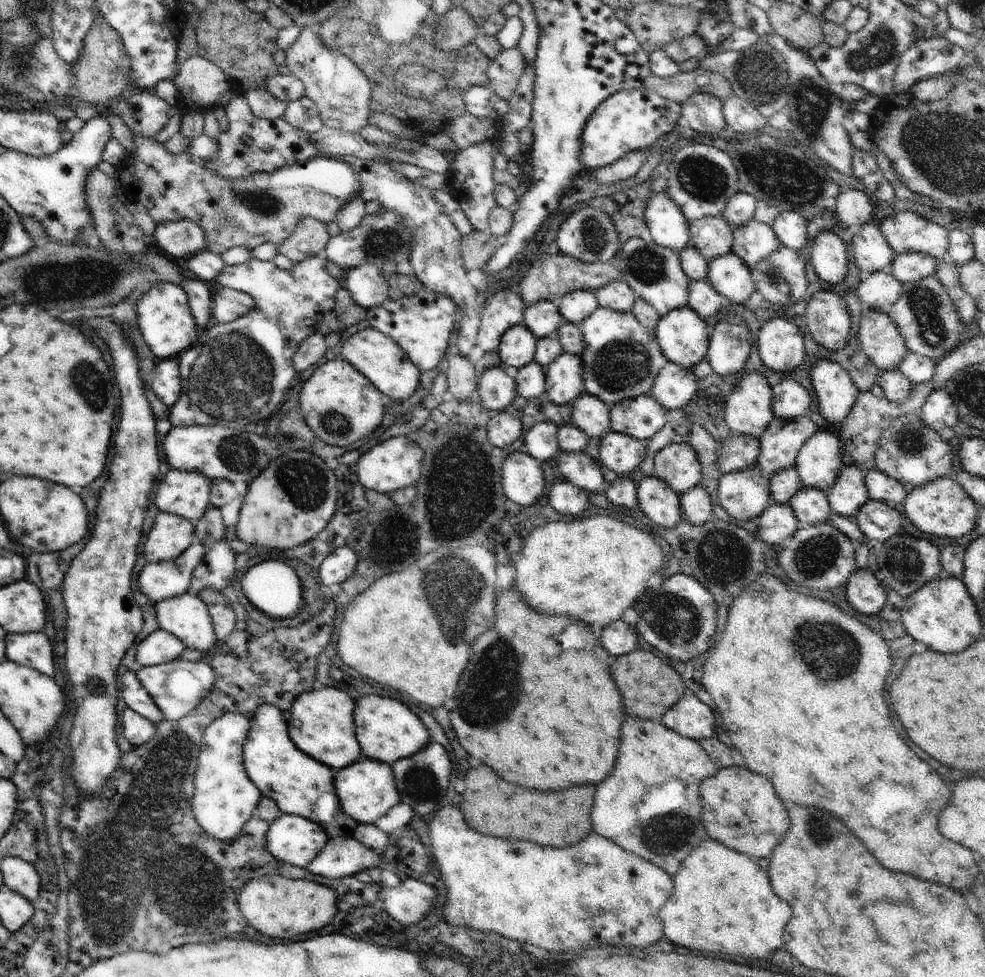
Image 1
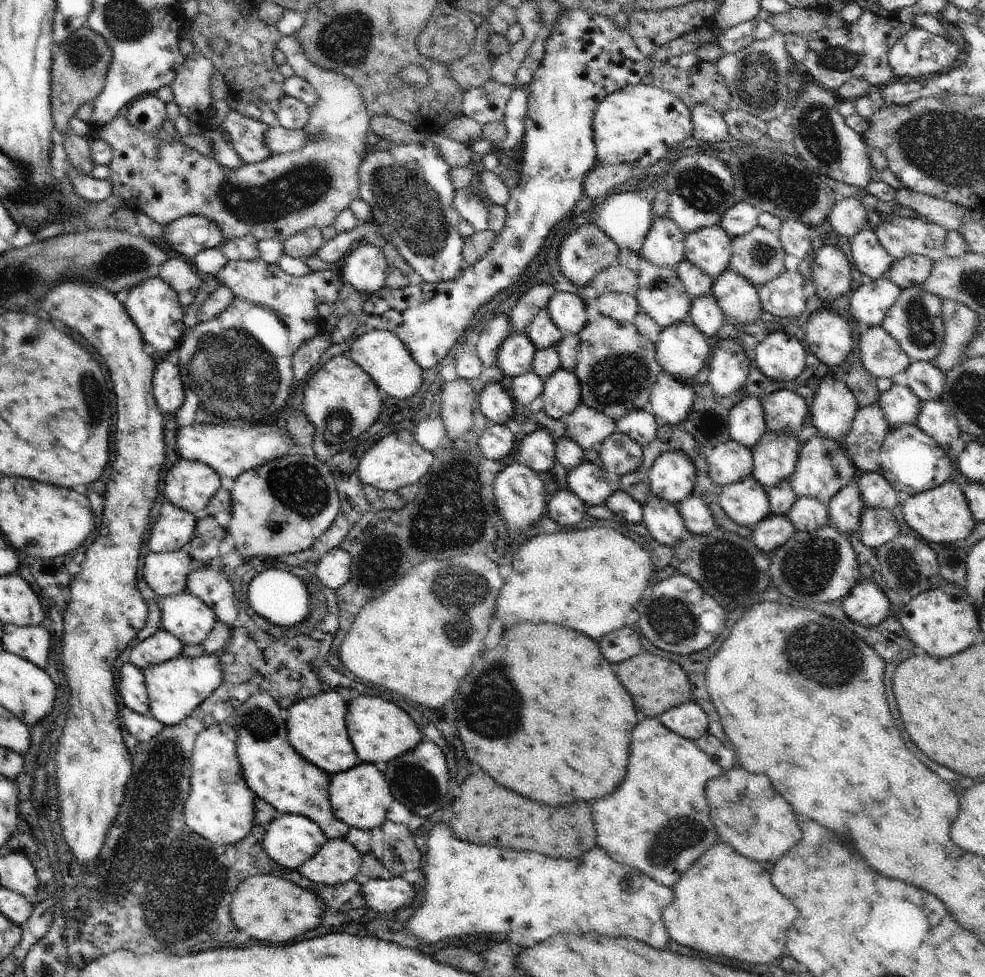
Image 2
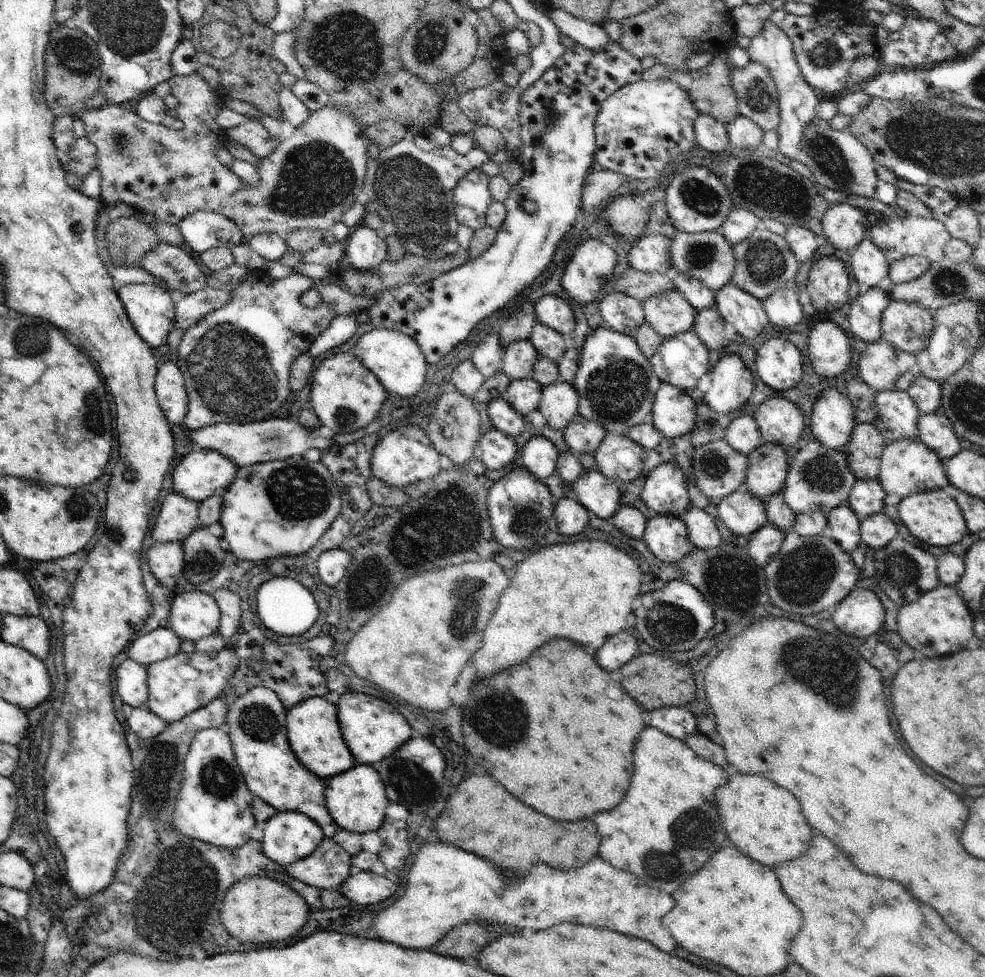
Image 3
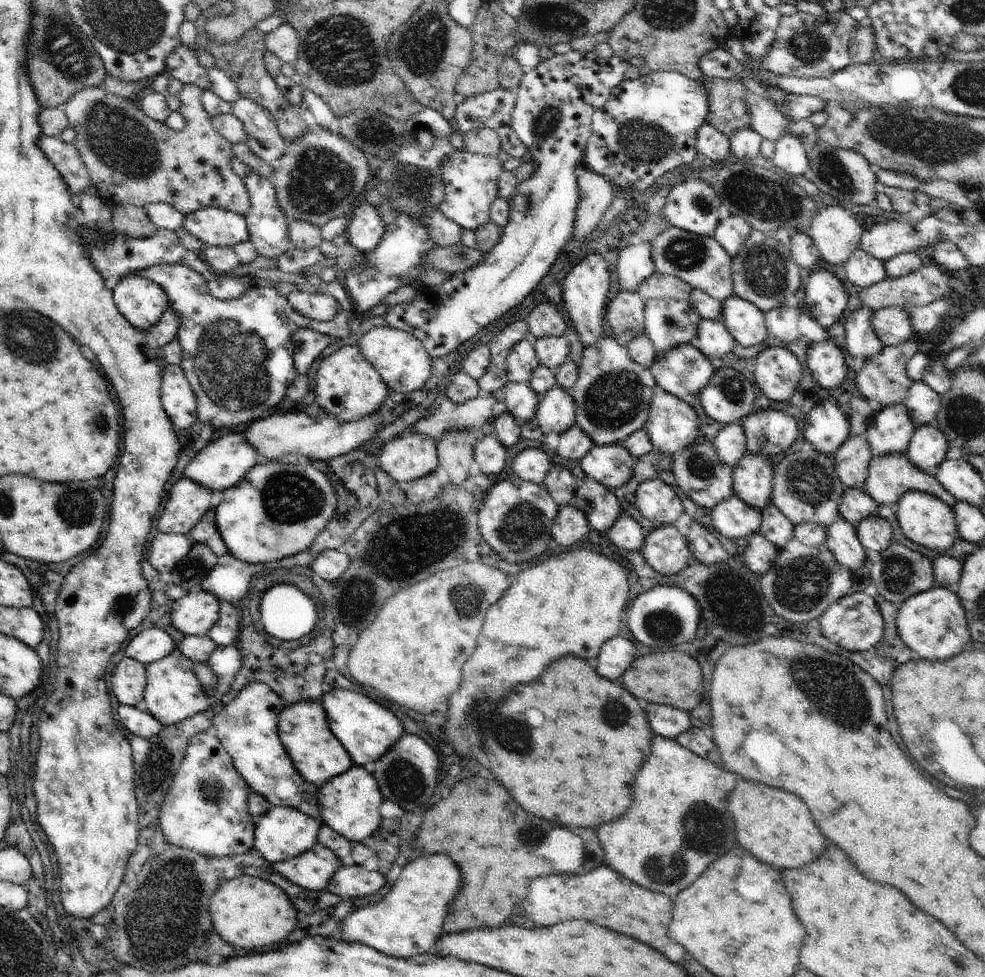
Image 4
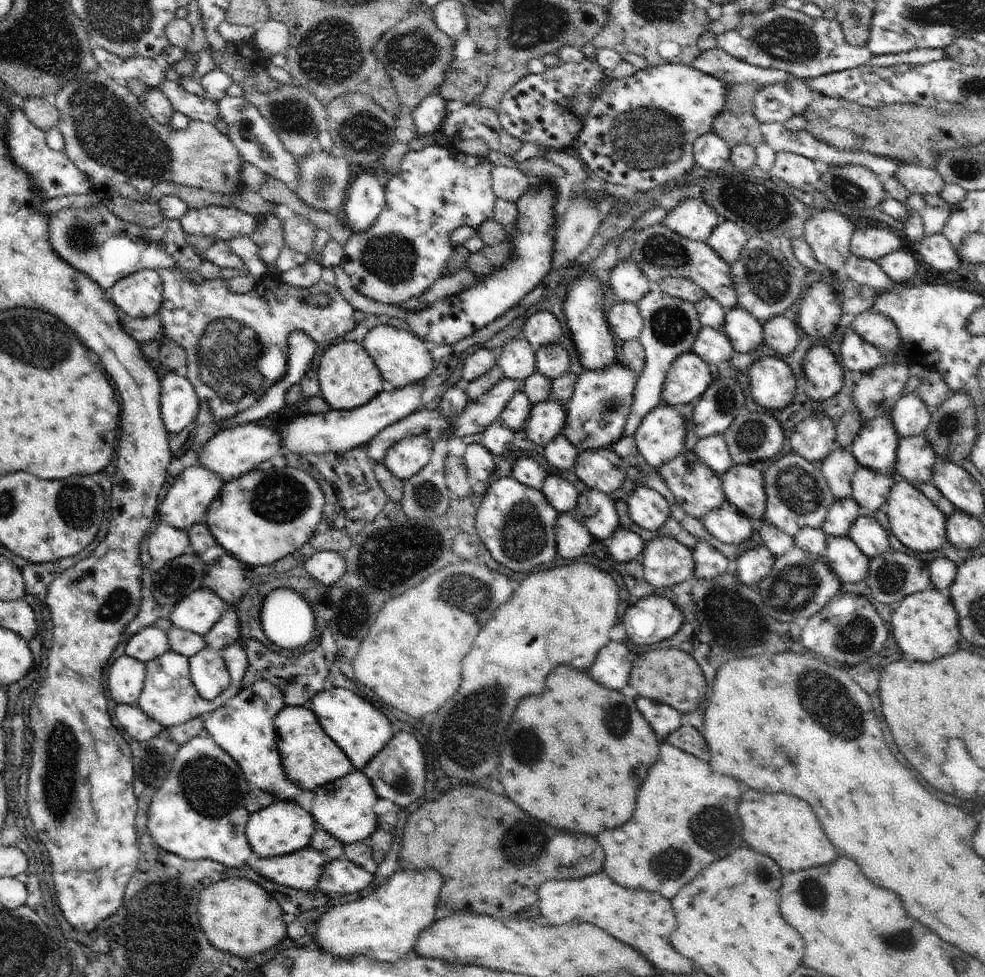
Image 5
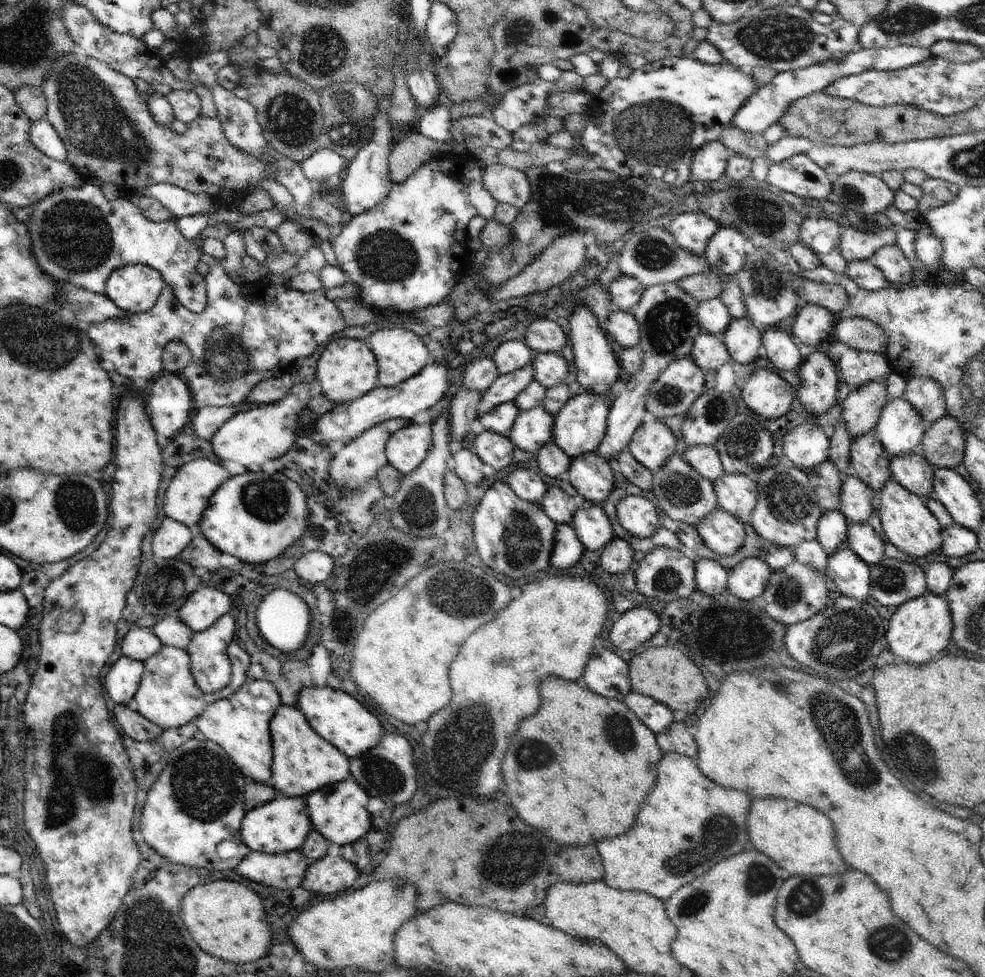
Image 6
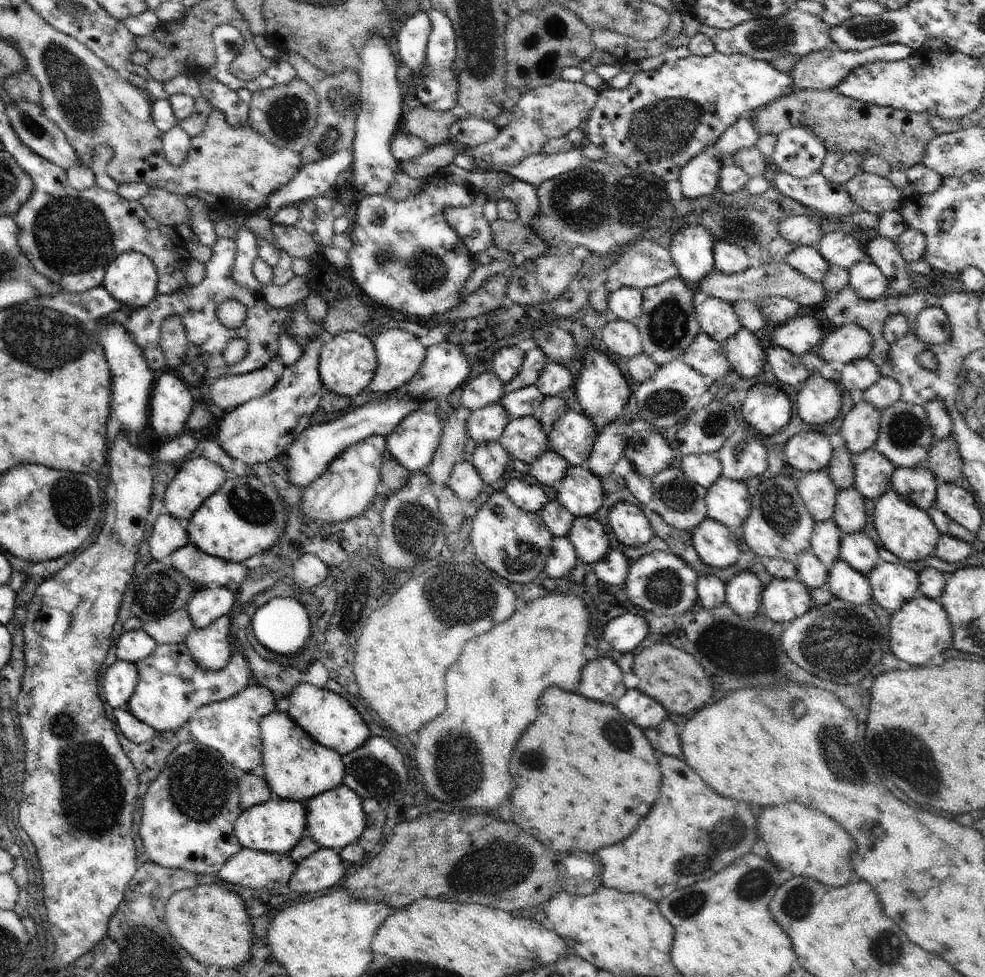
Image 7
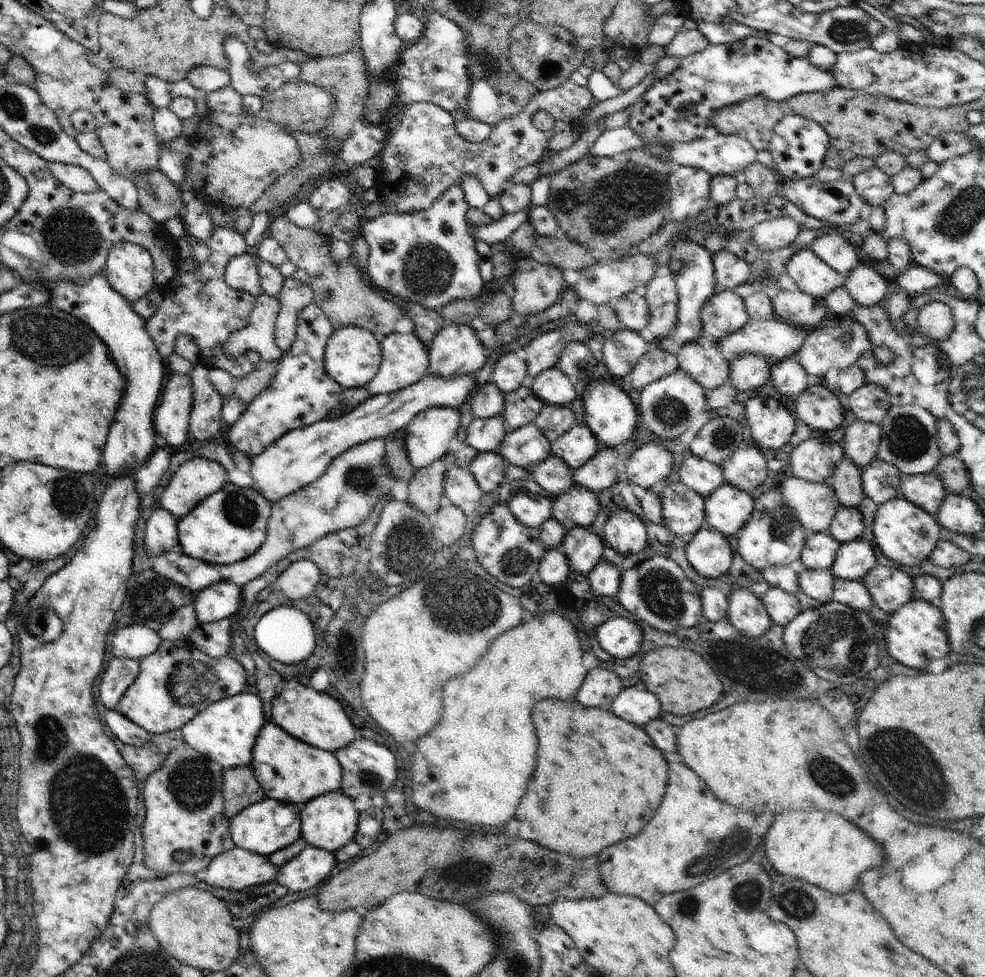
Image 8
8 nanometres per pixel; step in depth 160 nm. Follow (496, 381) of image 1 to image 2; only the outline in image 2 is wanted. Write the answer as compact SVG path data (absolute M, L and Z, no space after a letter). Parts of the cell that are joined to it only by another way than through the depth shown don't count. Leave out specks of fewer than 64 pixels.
M487 382L478 386L480 390L480 412L495 423L504 424L513 419L514 400L509 392L498 382Z

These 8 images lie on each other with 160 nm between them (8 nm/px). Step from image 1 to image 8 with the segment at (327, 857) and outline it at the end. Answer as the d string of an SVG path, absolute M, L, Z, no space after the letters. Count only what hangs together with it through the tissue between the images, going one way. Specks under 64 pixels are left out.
M242 847L215 856L209 865L195 874L210 886L222 886L230 890L242 890L246 887L275 881L280 867L269 856L264 856Z

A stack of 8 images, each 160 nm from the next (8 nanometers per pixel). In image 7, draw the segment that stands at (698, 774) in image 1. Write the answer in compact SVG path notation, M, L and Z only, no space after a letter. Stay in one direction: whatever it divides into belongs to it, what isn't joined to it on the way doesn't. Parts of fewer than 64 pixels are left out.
M662 754L660 770L662 770L660 796L656 804L650 808L648 816L640 820L638 830L626 840L598 850L598 856L603 864L601 877L605 887L623 893L640 893L655 903L674 892L676 888L681 889L712 878L736 859L750 853L754 842L758 840L757 822L750 806L720 796L688 766L684 758Z

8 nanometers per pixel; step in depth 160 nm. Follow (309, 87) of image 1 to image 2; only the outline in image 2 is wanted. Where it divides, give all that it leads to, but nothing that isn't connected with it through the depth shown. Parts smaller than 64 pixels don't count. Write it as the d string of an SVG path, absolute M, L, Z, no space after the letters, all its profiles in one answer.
M290 35L282 37L277 44L277 48L282 50L286 56L286 62L292 67L295 74L300 78L306 79L317 92L318 100L313 107L311 107L311 117L304 126L304 130L309 132L309 143L301 151L292 151L289 153L280 153L279 155L272 155L270 158L263 160L261 163L253 164L253 166L243 166L240 169L232 170L227 166L221 165L214 157L202 156L197 150L188 148L185 144L182 144L178 139L171 137L163 128L160 129L155 135L149 135L142 132L139 128L132 126L125 118L124 114L120 113L116 118L112 119L107 125L101 128L101 131L96 138L104 139L113 148L113 159L109 164L110 182L113 186L113 195L121 198L126 207L133 209L137 213L144 213L154 220L159 222L162 226L166 226L184 215L200 215L211 220L222 233L225 241L230 239L239 239L246 235L254 235L257 240L262 239L276 239L283 243L296 233L302 232L310 227L322 228L323 226L330 226L334 224L334 221L338 218L340 212L342 212L349 204L359 198L359 186L360 186L360 174L359 166L363 162L363 158L368 154L366 150L366 132L369 130L369 122L372 116L370 116L368 109L365 107L365 100L361 91L361 88L353 83L350 79L346 78L344 74L322 68L316 63L313 63L306 54L306 51L301 48L301 44L296 35Z

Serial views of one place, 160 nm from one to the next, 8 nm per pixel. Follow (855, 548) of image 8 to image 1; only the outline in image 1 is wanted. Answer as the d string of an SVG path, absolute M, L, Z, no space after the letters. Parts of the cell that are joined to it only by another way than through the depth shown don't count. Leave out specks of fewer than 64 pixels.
M867 501L857 513L856 522L867 541L876 540L884 543L902 531L899 512L880 501Z

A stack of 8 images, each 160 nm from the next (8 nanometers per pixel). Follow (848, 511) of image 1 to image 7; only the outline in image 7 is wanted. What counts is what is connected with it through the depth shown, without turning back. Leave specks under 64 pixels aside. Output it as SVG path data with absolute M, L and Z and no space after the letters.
M840 558L831 566L827 582L834 597L855 605L867 603L873 597L868 575Z

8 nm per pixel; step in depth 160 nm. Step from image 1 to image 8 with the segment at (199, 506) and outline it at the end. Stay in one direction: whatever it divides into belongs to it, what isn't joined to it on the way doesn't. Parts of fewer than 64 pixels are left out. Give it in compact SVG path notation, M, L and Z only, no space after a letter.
M311 303L300 312L296 326L296 338L292 348L283 352L276 376L268 388L244 408L228 430L230 444L250 459L270 448L284 434L323 420L342 402L346 388L328 376L324 364L326 344L335 332L330 320L316 304Z

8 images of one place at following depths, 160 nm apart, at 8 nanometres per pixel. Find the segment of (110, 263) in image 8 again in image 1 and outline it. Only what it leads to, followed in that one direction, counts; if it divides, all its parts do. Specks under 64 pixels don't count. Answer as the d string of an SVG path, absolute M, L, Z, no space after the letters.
M159 281L152 285L138 298L136 318L138 318L138 326L144 342L158 360L179 357L199 338L194 316L190 312L188 296L184 294L180 285L166 281Z

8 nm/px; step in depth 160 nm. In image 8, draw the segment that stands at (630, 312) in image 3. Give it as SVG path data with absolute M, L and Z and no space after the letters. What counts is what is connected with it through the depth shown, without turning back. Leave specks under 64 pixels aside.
M624 328L608 333L600 343L602 348L598 356L608 373L617 380L628 376L642 356L650 351L649 345L638 332Z

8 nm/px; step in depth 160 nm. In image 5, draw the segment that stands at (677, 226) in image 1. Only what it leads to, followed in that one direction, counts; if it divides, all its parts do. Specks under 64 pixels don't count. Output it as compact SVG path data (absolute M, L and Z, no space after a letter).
M631 257L621 260L610 272L607 286L621 298L621 301L637 303L652 290L651 280L637 265L637 260Z

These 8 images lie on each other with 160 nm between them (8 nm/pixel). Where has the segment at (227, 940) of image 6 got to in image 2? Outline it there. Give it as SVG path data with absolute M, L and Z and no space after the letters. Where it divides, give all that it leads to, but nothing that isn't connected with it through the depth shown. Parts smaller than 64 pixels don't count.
M252 875L243 880L234 891L230 914L238 930L250 932L252 938L270 944L286 944L296 936L314 930L322 922L322 898L310 889L272 875Z

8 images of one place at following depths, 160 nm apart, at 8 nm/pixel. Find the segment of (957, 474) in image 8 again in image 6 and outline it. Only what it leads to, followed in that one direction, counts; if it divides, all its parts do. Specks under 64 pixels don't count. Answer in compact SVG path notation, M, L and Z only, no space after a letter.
M947 412L927 426L921 451L934 468L954 469L963 461L966 430L962 426L963 422Z

